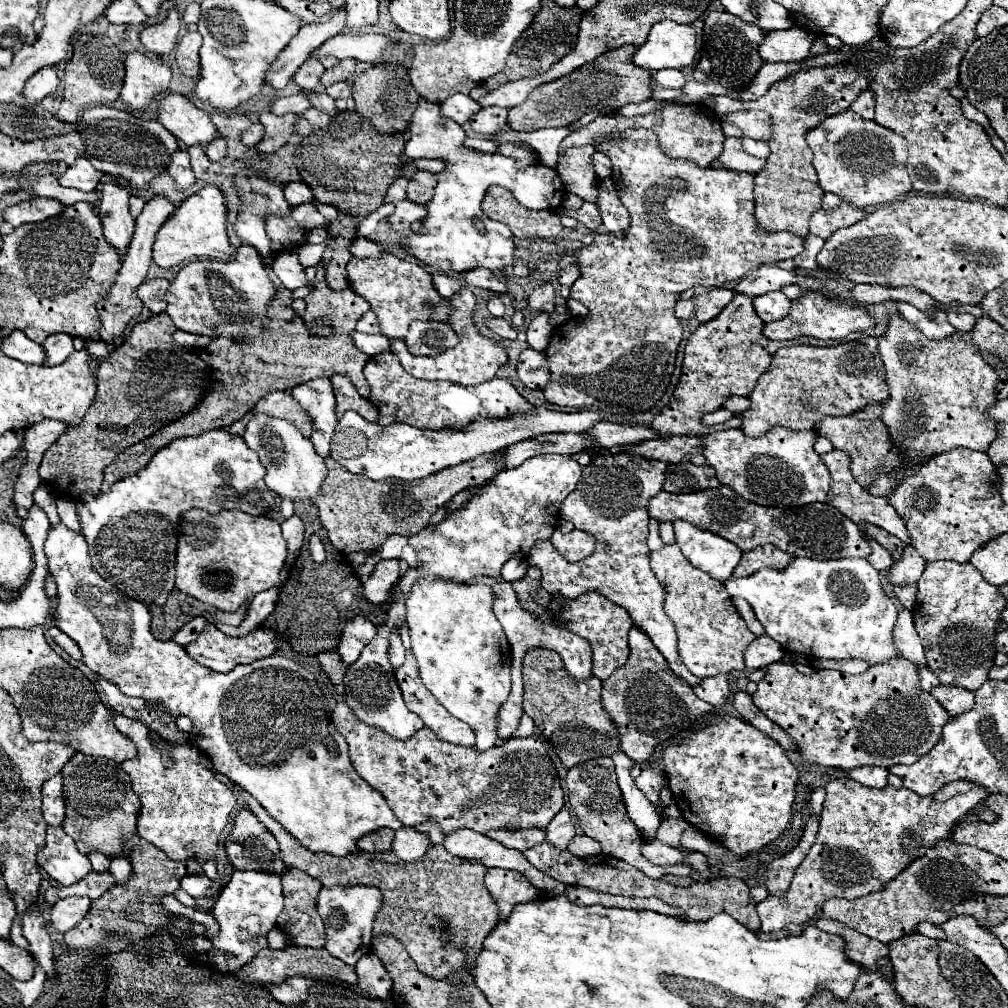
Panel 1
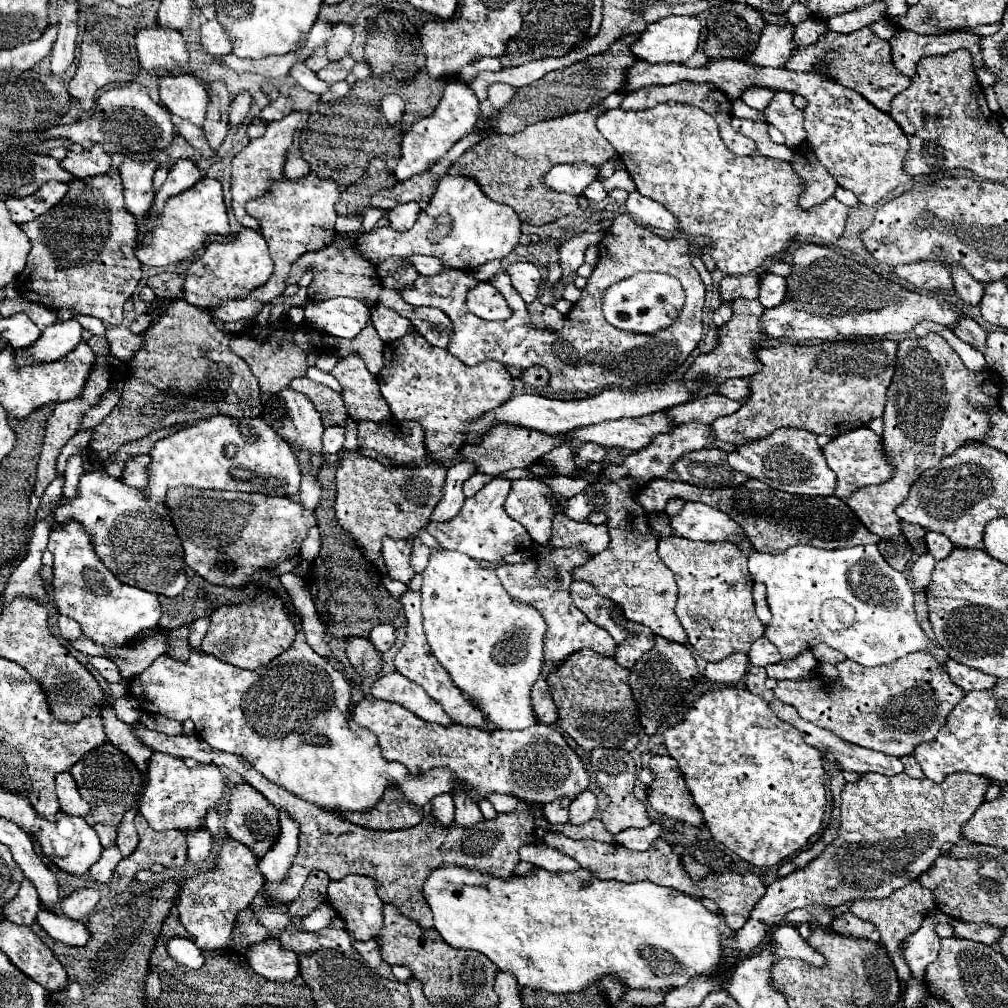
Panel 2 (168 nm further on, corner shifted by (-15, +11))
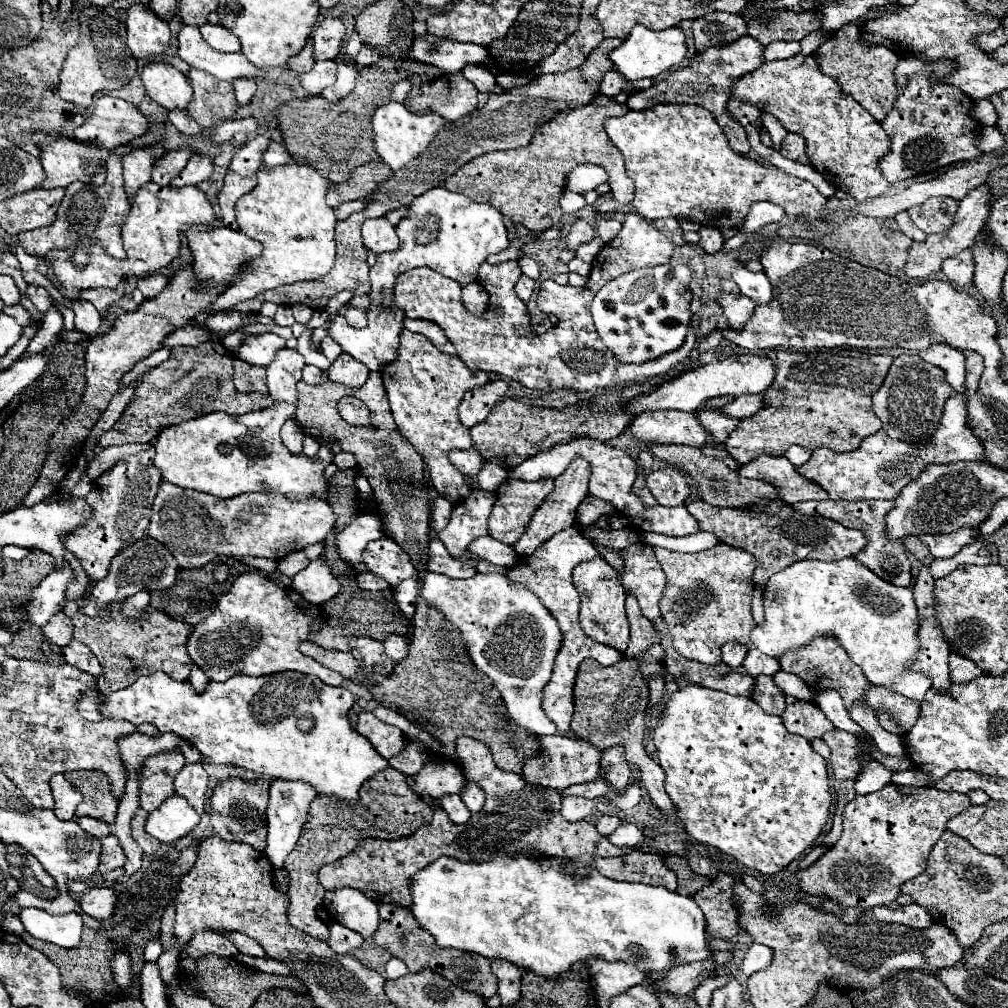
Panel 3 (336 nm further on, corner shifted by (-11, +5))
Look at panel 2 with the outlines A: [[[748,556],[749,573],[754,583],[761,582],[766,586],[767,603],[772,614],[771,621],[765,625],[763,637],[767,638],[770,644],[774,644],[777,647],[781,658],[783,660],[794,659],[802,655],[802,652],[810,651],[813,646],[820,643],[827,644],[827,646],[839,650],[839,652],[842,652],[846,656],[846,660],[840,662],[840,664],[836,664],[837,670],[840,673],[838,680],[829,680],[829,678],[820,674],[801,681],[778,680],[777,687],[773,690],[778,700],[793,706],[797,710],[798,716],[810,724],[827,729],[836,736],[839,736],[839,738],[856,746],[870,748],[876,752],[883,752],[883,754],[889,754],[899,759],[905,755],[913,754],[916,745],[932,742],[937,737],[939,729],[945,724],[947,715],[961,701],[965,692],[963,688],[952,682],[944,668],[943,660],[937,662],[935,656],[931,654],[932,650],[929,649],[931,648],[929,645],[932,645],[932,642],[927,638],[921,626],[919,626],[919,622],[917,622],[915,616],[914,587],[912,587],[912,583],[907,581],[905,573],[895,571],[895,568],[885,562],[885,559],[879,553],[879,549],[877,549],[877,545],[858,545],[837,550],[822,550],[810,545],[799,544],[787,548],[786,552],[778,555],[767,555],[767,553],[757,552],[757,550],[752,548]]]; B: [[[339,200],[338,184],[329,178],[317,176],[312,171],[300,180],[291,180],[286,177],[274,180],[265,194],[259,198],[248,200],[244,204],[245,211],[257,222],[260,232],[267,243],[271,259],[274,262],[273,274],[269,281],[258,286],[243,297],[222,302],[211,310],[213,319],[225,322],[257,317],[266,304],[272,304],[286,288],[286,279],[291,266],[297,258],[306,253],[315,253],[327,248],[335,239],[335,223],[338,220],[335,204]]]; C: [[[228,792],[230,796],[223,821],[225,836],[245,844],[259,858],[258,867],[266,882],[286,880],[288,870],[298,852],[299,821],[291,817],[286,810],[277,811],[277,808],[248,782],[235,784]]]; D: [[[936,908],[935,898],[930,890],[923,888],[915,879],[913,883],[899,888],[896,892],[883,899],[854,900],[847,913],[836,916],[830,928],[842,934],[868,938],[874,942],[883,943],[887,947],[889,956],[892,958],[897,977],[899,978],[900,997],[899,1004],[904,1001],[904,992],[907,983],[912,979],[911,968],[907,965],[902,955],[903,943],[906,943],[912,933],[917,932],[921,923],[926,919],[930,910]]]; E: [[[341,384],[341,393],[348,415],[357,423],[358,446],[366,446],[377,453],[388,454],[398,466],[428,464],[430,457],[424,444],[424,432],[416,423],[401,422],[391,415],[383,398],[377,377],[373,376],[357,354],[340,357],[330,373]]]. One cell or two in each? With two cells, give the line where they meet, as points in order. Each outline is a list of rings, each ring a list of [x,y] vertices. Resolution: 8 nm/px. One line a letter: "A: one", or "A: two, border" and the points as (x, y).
A: two, border (929, 649), (911, 651), (893, 661), (875, 666), (861, 665), (851, 659), (846, 659)
B: one
C: two, border (278, 811), (278, 836), (259, 858)
D: two, border (850, 910), (853, 914), (863, 919), (868, 919), (876, 927), (880, 940)
E: two, border (391, 417), (377, 422), (363, 420), (357, 423)

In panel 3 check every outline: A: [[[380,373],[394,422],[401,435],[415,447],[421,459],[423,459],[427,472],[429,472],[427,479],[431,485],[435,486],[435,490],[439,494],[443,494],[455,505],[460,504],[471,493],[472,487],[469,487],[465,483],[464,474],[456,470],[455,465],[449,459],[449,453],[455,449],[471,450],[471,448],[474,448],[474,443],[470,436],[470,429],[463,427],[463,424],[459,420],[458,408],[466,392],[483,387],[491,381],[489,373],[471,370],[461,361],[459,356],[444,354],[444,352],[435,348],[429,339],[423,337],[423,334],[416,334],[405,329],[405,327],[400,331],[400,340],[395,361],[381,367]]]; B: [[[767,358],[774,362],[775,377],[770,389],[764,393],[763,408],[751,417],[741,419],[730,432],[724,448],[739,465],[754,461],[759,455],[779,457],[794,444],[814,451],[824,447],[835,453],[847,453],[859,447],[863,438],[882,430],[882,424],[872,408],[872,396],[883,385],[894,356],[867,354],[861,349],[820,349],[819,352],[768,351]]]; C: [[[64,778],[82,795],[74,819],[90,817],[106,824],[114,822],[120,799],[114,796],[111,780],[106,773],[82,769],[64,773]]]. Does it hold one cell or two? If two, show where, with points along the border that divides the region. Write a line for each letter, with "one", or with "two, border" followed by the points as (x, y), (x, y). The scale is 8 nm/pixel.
A: one
B: one
C: one

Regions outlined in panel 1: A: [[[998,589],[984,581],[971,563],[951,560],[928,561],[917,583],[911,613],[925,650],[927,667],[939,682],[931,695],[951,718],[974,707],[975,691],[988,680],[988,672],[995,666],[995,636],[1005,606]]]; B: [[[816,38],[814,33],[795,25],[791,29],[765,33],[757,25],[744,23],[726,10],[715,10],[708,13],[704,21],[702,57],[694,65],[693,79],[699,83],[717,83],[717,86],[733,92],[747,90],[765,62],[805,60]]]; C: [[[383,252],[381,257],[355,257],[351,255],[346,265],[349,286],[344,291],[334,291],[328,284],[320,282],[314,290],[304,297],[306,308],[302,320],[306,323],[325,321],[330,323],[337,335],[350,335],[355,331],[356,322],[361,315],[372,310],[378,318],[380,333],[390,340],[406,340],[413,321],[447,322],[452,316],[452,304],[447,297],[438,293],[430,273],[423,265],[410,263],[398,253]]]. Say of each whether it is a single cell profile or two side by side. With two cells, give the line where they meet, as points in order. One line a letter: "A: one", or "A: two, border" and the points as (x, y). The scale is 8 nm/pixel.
A: two, border (939, 684), (958, 686), (974, 692)
B: two, border (765, 33), (758, 48), (759, 55), (765, 61)
C: two, border (349, 285), (351, 290), (354, 290), (369, 304), (370, 309)

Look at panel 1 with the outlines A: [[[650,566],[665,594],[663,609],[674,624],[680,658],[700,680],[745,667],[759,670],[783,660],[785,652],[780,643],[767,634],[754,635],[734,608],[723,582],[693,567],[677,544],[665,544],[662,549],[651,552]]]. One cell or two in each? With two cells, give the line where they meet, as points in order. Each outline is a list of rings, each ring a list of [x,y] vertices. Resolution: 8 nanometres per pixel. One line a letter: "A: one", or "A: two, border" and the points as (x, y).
A: two, border (756, 637), (747, 645), (743, 652), (746, 666)

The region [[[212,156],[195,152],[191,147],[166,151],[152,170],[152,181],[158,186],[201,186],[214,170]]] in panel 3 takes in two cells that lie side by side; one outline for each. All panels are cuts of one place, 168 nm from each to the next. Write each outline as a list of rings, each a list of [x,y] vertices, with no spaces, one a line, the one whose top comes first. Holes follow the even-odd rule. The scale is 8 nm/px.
[[[191,147],[166,151],[166,154],[163,154],[153,167],[152,181],[158,186],[170,185],[172,178],[185,168],[194,152],[195,150]]]
[[[194,152],[185,168],[172,178],[170,186],[182,188],[183,186],[201,186],[204,181],[208,181],[214,170],[212,156]]]

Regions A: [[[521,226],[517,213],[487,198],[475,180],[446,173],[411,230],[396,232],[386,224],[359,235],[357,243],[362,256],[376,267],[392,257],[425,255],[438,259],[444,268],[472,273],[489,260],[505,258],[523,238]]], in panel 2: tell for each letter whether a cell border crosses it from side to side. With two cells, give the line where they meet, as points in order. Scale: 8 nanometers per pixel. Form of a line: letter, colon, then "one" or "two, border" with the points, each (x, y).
A: one

